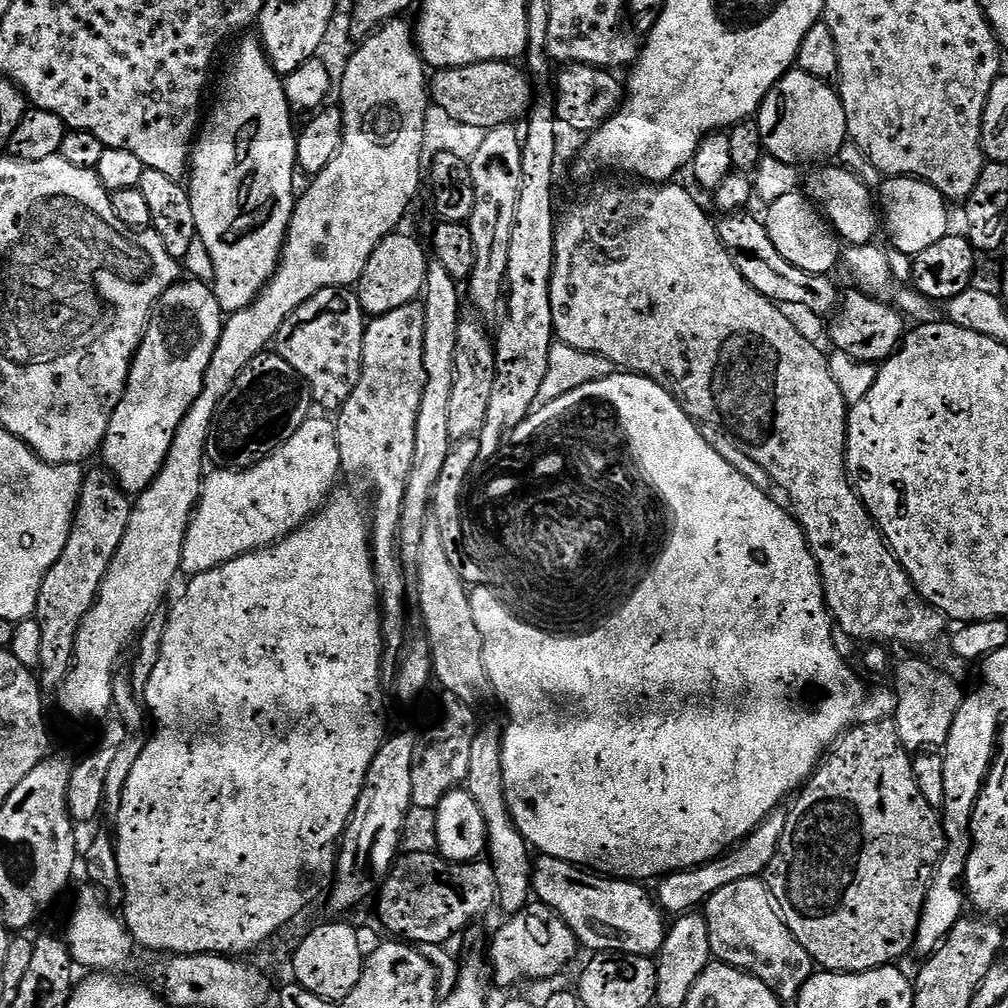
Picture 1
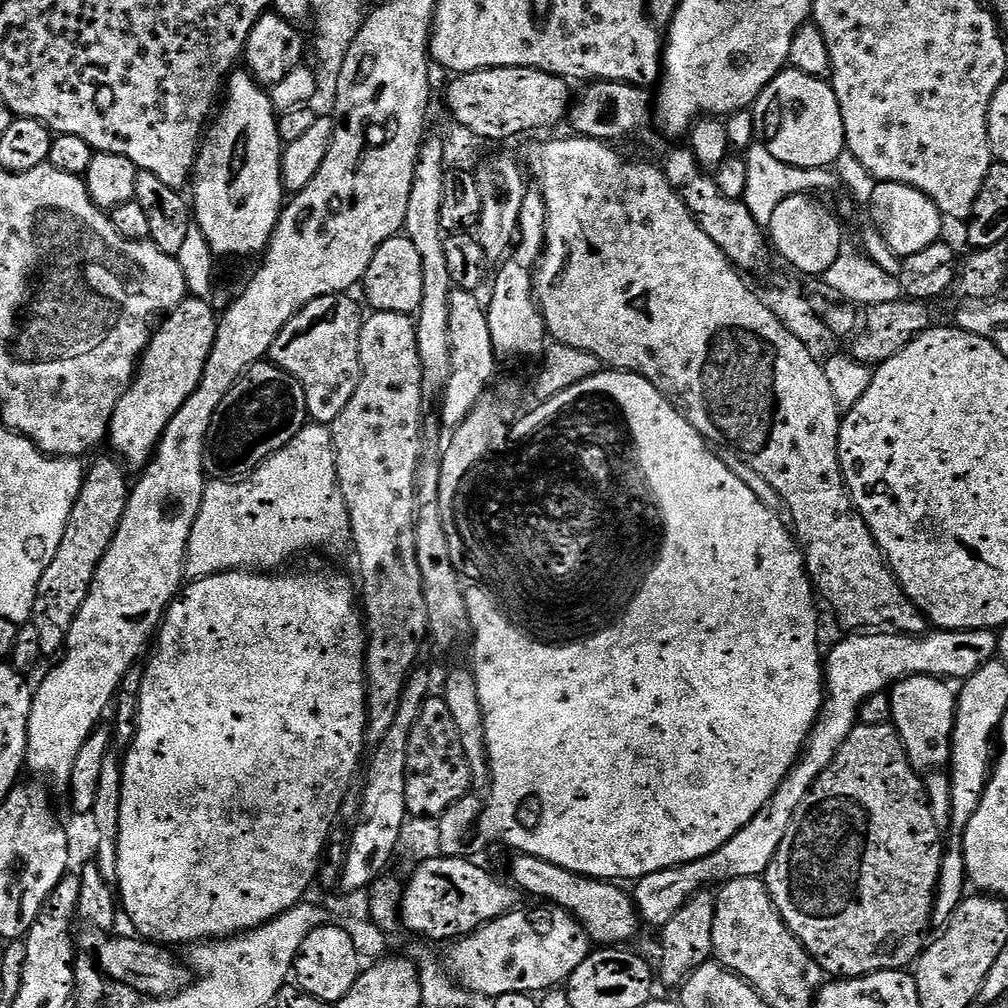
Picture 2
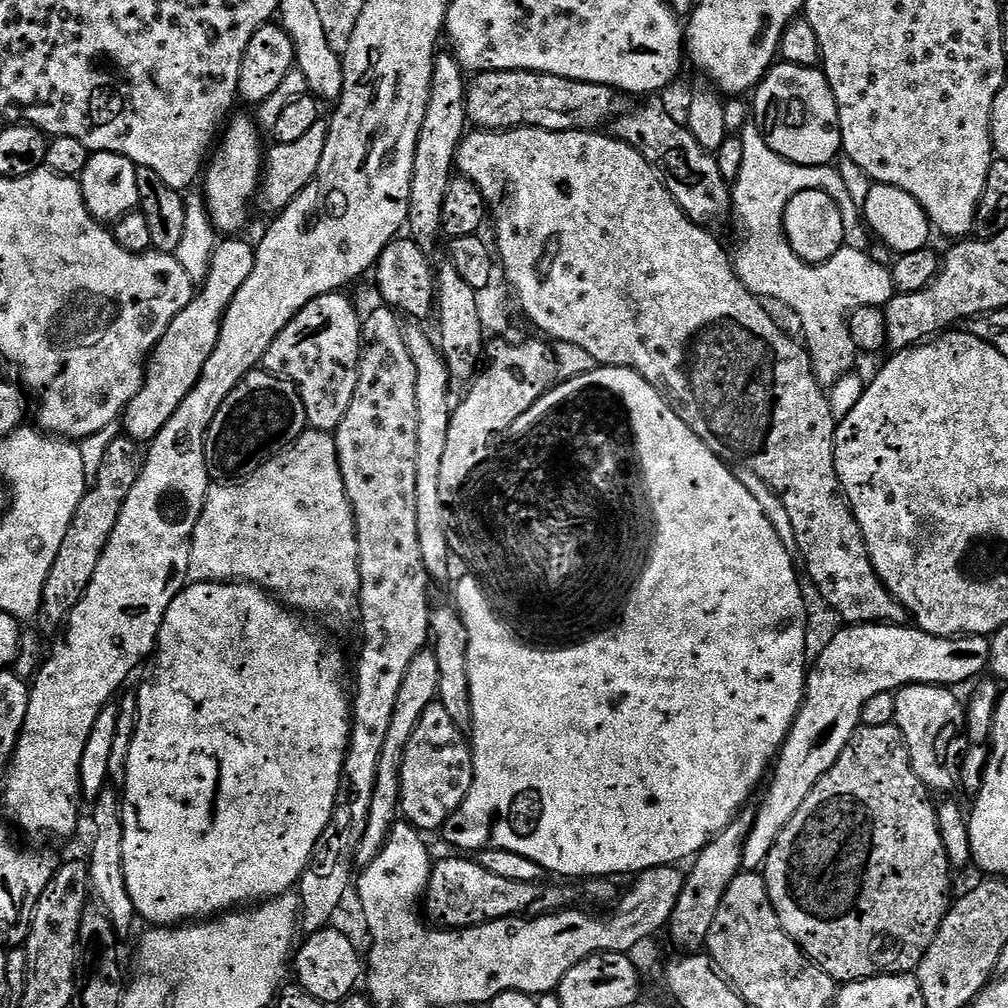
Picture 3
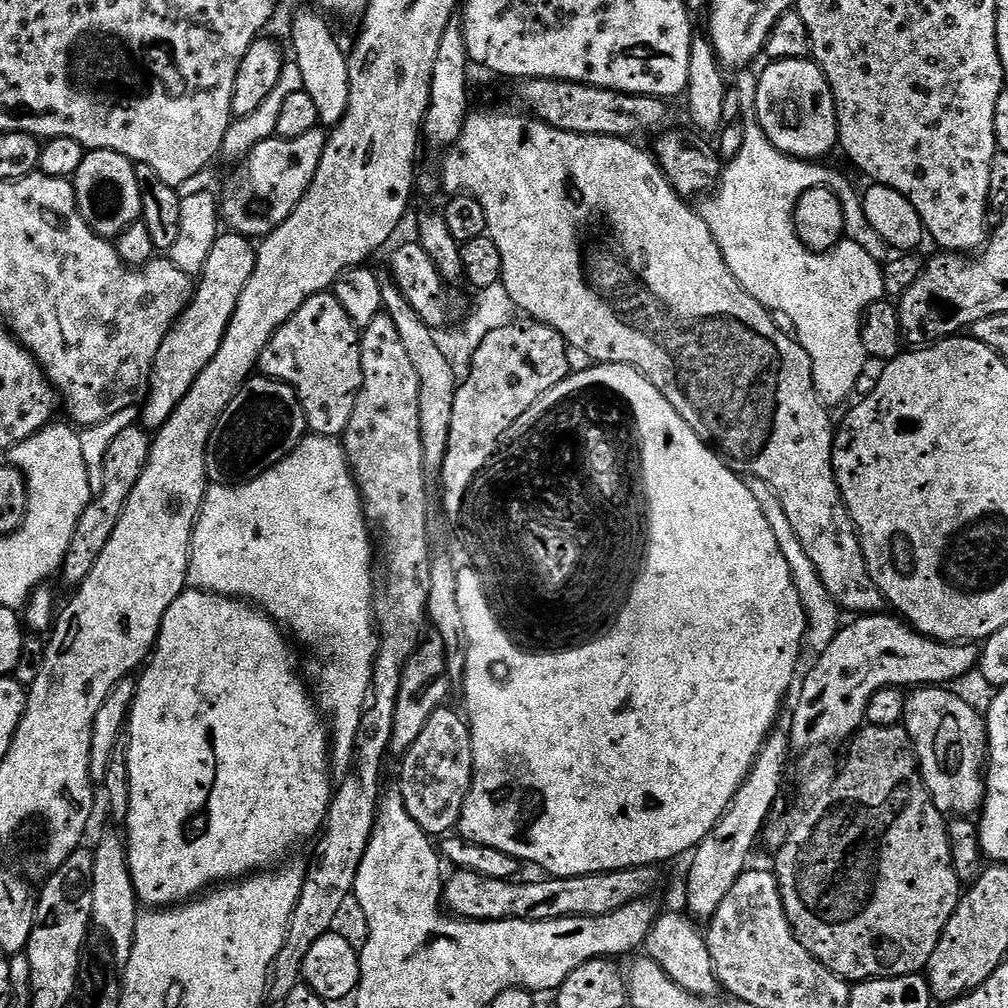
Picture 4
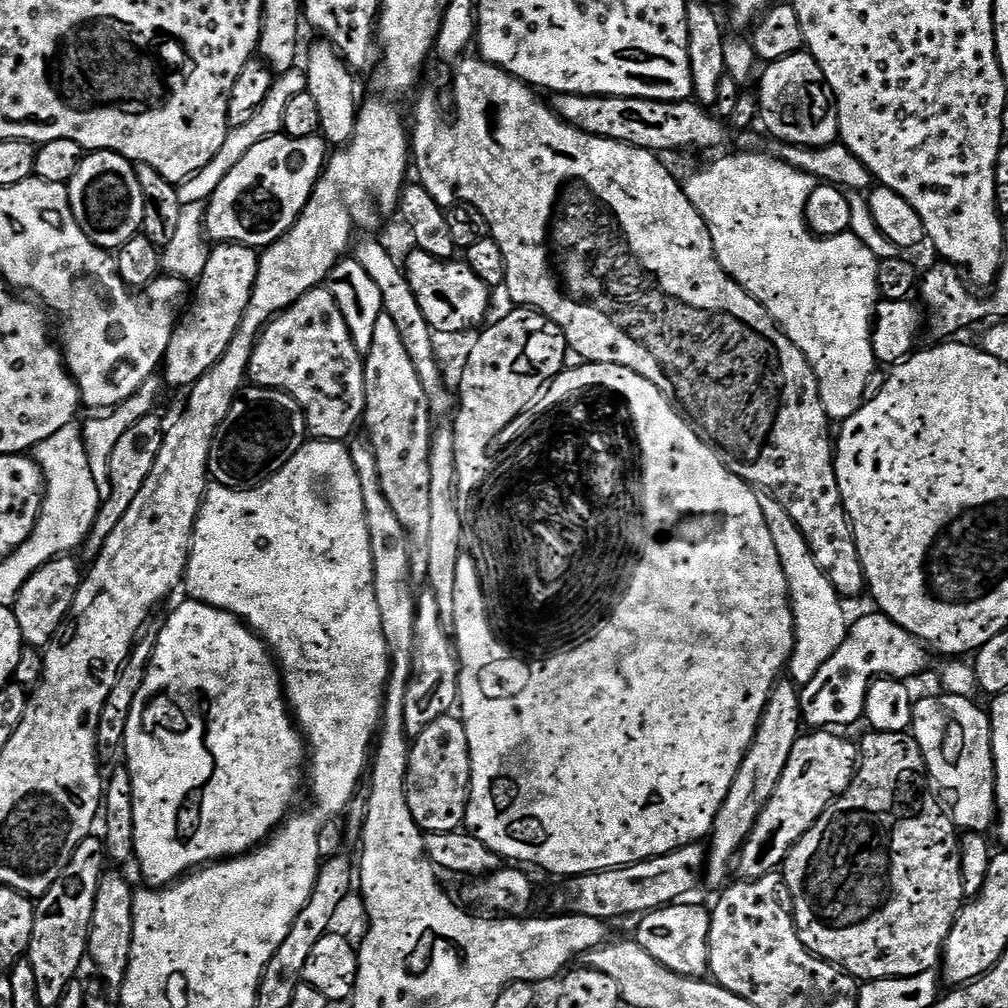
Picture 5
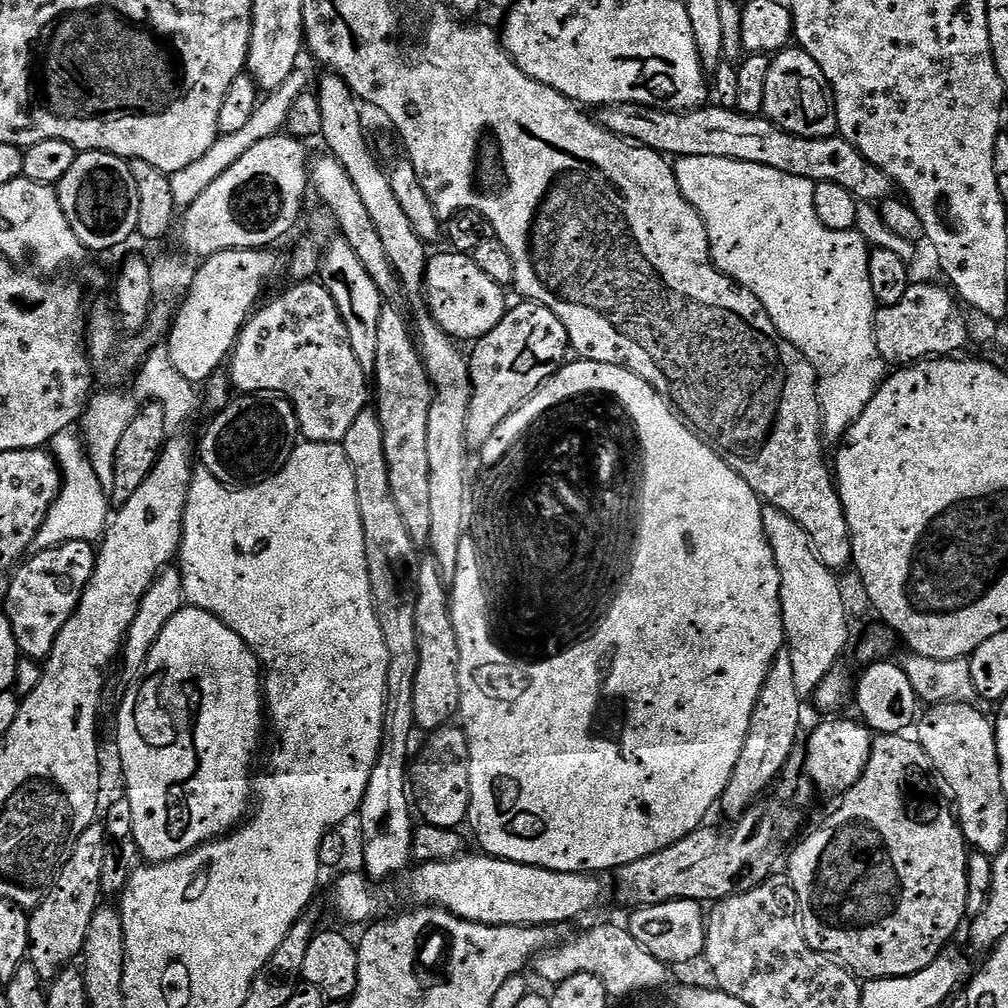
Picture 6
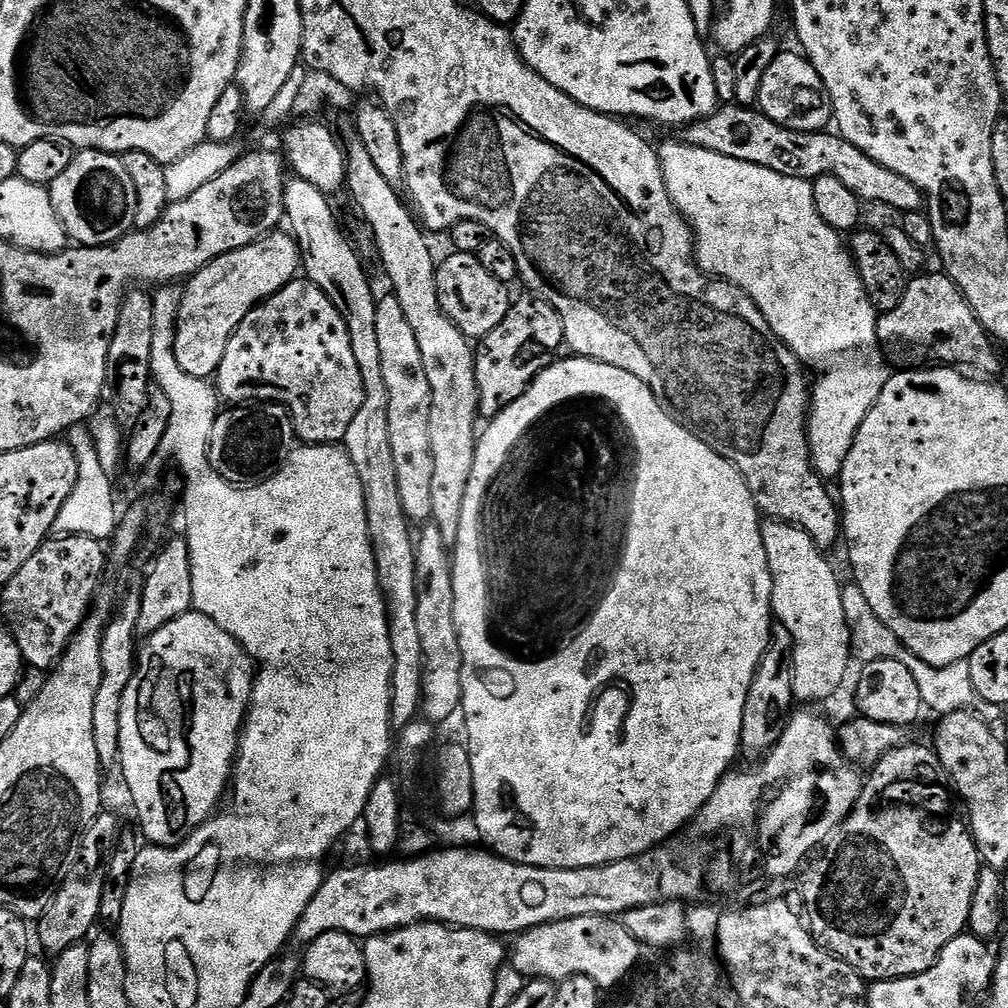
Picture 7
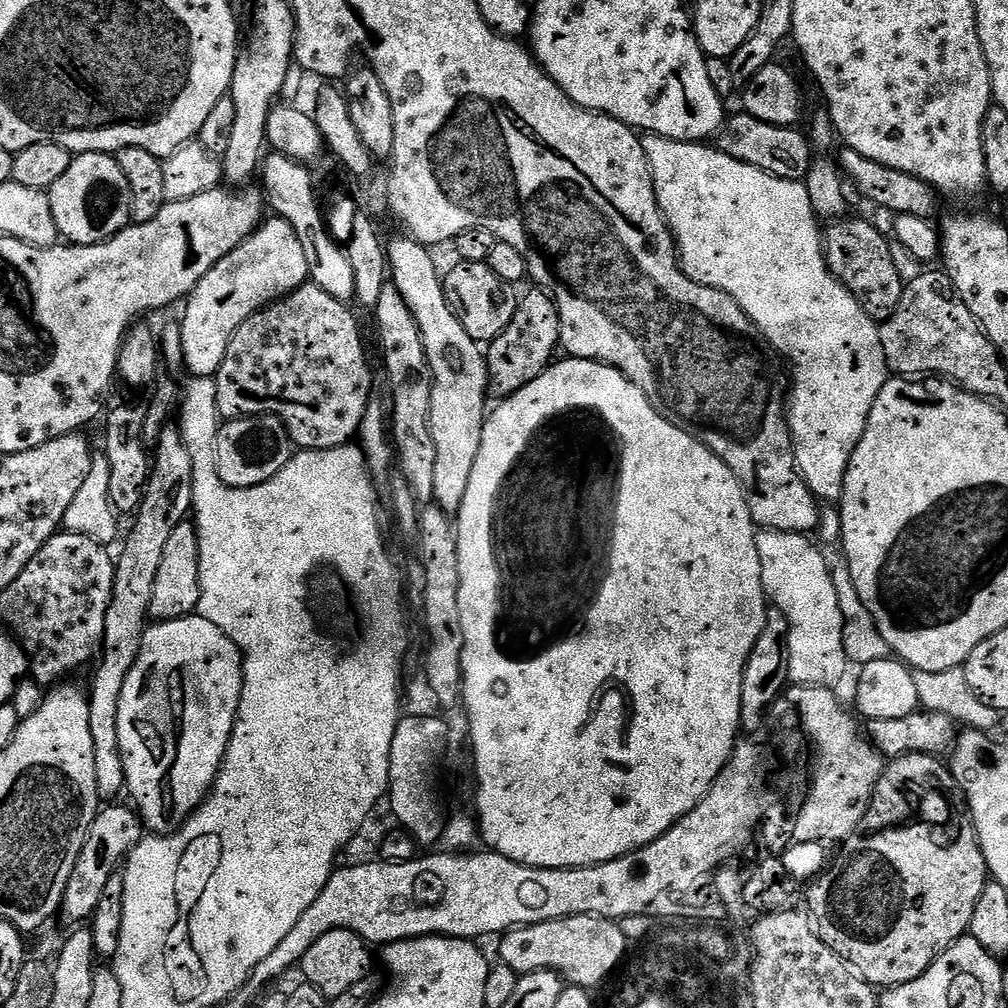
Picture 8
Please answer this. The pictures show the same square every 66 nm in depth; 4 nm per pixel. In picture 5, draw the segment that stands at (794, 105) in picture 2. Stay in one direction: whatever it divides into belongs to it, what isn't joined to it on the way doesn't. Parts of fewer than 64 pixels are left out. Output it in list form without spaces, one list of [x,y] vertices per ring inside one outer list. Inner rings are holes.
[[[807,51],[795,52],[786,58],[771,61],[760,80],[760,88],[757,87],[757,100],[760,103],[759,119],[761,125],[775,137],[779,143],[804,145],[807,148],[821,148],[830,145],[839,139],[840,127],[838,126],[836,101],[833,98],[829,84],[822,74],[814,58]]]

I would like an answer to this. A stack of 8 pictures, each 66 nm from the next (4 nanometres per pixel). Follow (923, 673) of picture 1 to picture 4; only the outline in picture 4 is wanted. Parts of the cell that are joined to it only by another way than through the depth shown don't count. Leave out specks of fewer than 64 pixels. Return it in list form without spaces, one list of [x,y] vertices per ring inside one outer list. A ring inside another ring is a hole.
[[[920,686],[915,689],[913,696],[909,695],[905,702],[902,727],[912,739],[916,751],[916,760],[920,764],[920,776],[932,795],[934,806],[945,814],[956,818],[972,818],[984,807],[986,791],[986,761],[988,759],[988,730],[986,720],[980,716],[960,696],[948,692],[944,686]]]

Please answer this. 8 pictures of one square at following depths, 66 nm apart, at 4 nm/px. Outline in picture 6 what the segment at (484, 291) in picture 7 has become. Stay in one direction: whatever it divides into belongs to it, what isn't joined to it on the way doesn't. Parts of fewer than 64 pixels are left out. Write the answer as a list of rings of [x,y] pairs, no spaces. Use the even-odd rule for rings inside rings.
[[[445,250],[437,256],[436,253],[429,255],[422,296],[428,299],[427,311],[436,319],[440,329],[457,342],[475,342],[499,329],[508,308],[504,292],[502,285],[493,282],[467,252]]]

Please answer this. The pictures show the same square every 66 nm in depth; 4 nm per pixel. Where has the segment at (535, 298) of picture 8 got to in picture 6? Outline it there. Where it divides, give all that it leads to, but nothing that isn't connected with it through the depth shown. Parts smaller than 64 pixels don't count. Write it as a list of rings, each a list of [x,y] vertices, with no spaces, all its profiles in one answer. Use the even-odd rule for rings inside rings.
[[[520,302],[516,312],[520,316],[541,316],[540,328],[532,324],[527,328],[524,324],[515,324],[512,318],[505,319],[499,329],[486,334],[481,340],[475,341],[473,352],[470,352],[468,369],[472,375],[472,397],[470,398],[470,412],[468,414],[468,446],[469,449],[479,450],[484,447],[489,432],[493,432],[500,423],[520,405],[528,401],[541,385],[550,377],[556,375],[557,369],[564,364],[564,354],[570,345],[569,334],[566,333],[566,326],[558,322],[555,316],[548,313],[546,306],[533,304],[531,302]]]

